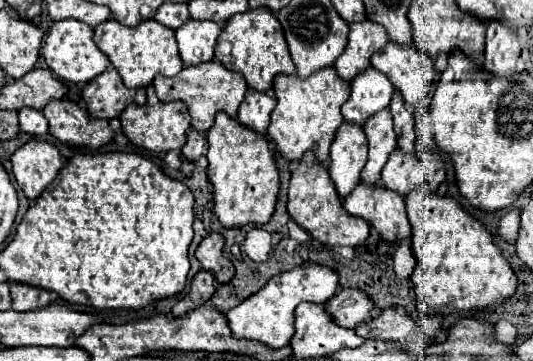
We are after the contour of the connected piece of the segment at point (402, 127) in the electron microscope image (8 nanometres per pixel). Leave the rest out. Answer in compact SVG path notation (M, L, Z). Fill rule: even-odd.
M399 91L393 93L393 99L391 99L389 107L391 107L393 123L395 123L399 149L413 153L415 151L415 119L413 119L409 107L405 105L403 97L399 95Z

